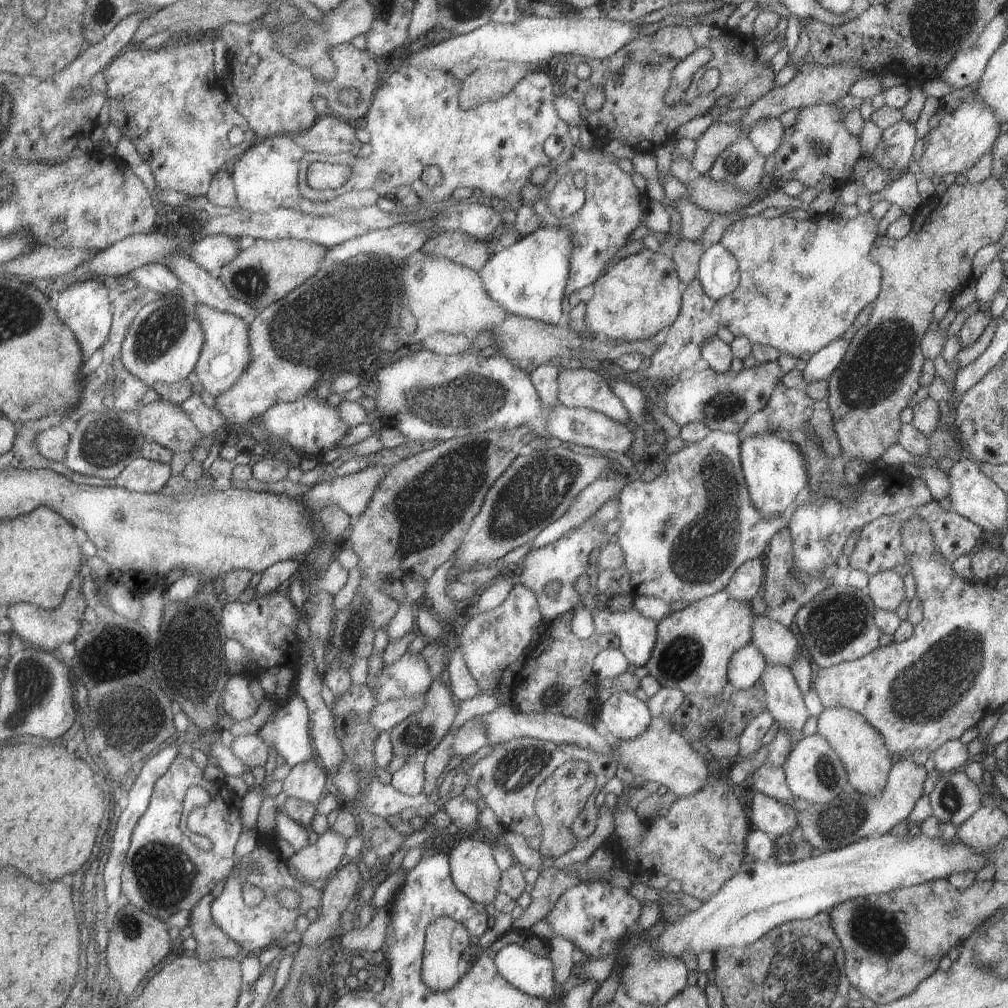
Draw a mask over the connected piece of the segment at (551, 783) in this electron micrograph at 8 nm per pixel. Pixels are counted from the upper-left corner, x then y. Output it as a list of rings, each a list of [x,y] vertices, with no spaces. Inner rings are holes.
[[[582,761],[563,762],[563,765],[557,766],[557,769],[553,770],[553,773],[538,786],[534,797],[534,812],[542,828],[538,850],[542,857],[556,859],[575,847],[578,839],[569,826],[584,808],[594,787],[593,772]]]

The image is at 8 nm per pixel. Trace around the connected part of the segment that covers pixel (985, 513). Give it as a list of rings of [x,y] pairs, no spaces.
[[[961,456],[957,461],[945,463],[945,474],[949,480],[949,494],[947,499],[953,512],[967,518],[975,524],[979,531],[985,535],[991,532],[999,532],[999,528],[1005,526],[1007,520],[1007,502],[1006,494],[999,486],[995,485],[985,474],[981,473],[975,461]]]

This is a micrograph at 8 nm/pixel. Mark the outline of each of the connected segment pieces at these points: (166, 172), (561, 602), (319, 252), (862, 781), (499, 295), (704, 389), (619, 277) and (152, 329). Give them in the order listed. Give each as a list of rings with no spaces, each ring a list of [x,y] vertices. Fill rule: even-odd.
[[[212,32],[186,35],[170,46],[161,44],[157,50],[128,48],[101,72],[102,83],[107,84],[104,94],[107,94],[109,100],[109,122],[131,141],[149,166],[158,191],[176,191],[188,197],[206,195],[216,171],[228,167],[258,141],[248,123],[229,103],[229,96],[223,88],[225,77],[217,76],[213,70],[214,35]],[[232,127],[239,127],[245,135],[237,146],[227,140]]]
[[[608,499],[601,504],[593,515],[590,515],[583,523],[565,532],[557,541],[537,549],[530,549],[525,555],[524,566],[521,566],[519,585],[531,590],[536,597],[539,613],[543,620],[553,621],[559,614],[569,611],[580,604],[579,595],[575,592],[575,581],[578,576],[585,573],[585,566],[589,563],[589,554],[593,548],[603,549],[608,544],[609,535],[604,527],[609,521],[613,521],[618,514],[618,500]],[[556,581],[560,584],[558,594],[553,598],[545,595],[544,588],[548,583]]]
[[[255,239],[248,248],[241,250],[235,259],[224,265],[217,277],[232,298],[247,304],[256,313],[274,301],[283,299],[293,288],[305,282],[311,274],[315,274],[315,270],[323,266],[322,261],[327,252],[327,248],[307,240]]]
[[[844,707],[824,708],[816,716],[816,720],[817,734],[831,746],[843,764],[849,788],[862,796],[878,798],[883,793],[892,768],[891,754],[884,743],[884,737],[872,728],[861,714]]]
[[[539,228],[523,236],[508,248],[489,256],[483,268],[477,271],[479,282],[499,308],[509,315],[541,321],[557,326],[561,318],[563,290],[569,274],[571,232],[560,228]]]
[[[765,362],[753,368],[742,368],[739,372],[715,374],[708,368],[696,372],[692,378],[675,382],[669,388],[661,388],[659,405],[675,424],[682,427],[688,423],[702,422],[709,431],[738,433],[747,419],[767,404],[775,384],[782,378],[777,362]]]
[[[644,247],[613,264],[595,280],[593,296],[587,300],[583,312],[585,328],[591,336],[611,340],[629,342],[653,337],[679,315],[681,294],[678,286],[675,266],[668,253],[651,252]]]
[[[166,294],[144,305],[133,321],[120,347],[120,360],[124,370],[151,387],[159,383],[177,383],[194,370],[203,343],[203,332],[196,320],[196,305],[184,302],[178,295]]]

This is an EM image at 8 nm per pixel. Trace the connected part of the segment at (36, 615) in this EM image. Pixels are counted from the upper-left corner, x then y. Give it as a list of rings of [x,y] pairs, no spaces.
[[[71,587],[63,599],[62,605],[54,609],[44,609],[31,603],[17,603],[9,606],[7,616],[14,630],[24,640],[26,646],[40,647],[48,651],[59,648],[63,642],[73,642],[81,632],[88,600],[84,592]]]

